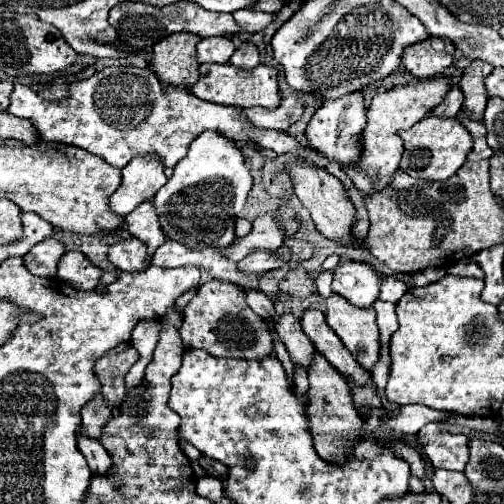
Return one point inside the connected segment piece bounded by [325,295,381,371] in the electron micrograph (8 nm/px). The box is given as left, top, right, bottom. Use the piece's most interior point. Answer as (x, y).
(357, 329)

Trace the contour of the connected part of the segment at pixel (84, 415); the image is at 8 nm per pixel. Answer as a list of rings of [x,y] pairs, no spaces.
[[[101,393],[95,395],[93,403],[87,403],[81,411],[81,419],[83,419],[81,421],[81,435],[91,437],[91,439],[99,439],[109,417],[113,417],[113,411],[105,405],[105,399],[101,397]]]

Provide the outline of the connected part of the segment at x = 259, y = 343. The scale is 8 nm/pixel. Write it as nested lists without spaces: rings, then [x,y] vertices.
[[[227,281],[203,283],[197,295],[183,309],[183,327],[179,329],[187,349],[203,349],[215,357],[237,359],[265,359],[275,355],[273,333],[269,323],[255,315],[245,303],[245,293]]]

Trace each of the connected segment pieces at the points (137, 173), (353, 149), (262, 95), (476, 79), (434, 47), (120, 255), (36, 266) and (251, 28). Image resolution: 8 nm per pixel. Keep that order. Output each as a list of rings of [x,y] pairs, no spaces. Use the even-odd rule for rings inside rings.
[[[133,159],[121,171],[121,185],[109,197],[111,211],[125,217],[139,203],[151,199],[167,183],[161,163],[157,159]]]
[[[353,93],[353,95],[345,95],[341,99],[335,101],[325,101],[315,115],[311,117],[305,135],[309,139],[309,149],[317,151],[319,155],[327,157],[329,161],[341,163],[341,165],[353,165],[359,163],[361,159],[361,135],[363,129],[367,125],[367,109],[363,105],[363,97],[361,93]]]
[[[203,63],[199,67],[199,81],[197,85],[191,87],[191,93],[203,101],[211,103],[221,103],[221,105],[233,105],[233,107],[255,107],[261,105],[265,109],[277,109],[281,99],[279,99],[279,89],[277,89],[277,69],[269,65],[259,65],[257,69],[237,69],[231,63],[225,65],[211,65]]]
[[[477,59],[477,61],[471,61],[471,65],[465,67],[461,77],[459,77],[459,87],[465,95],[463,113],[471,121],[481,121],[483,119],[485,105],[487,105],[487,99],[489,99],[485,95],[485,79],[491,71],[493,71],[493,67],[489,67],[489,63],[481,63]]]
[[[430,36],[421,43],[409,45],[403,55],[403,65],[419,79],[441,75],[455,59],[455,47],[449,39]]]
[[[135,237],[113,243],[107,251],[107,257],[119,271],[141,271],[151,265],[147,247]]]
[[[49,237],[43,239],[41,243],[37,243],[23,259],[25,259],[25,267],[37,275],[37,277],[55,277],[57,273],[57,263],[61,259],[61,255],[65,253],[63,243],[59,243],[57,239]]]
[[[241,9],[241,11],[233,11],[233,19],[241,27],[241,31],[257,33],[257,31],[261,31],[265,25],[269,25],[273,21],[273,15],[253,11],[253,9]]]

